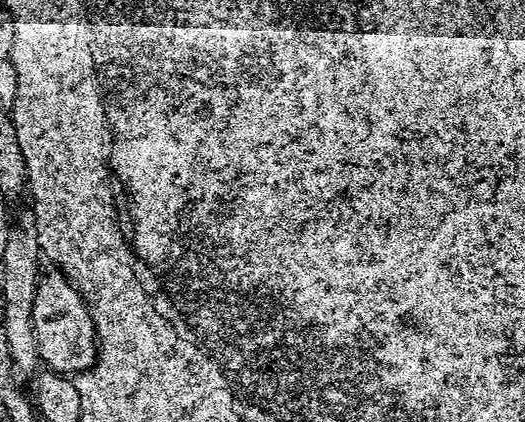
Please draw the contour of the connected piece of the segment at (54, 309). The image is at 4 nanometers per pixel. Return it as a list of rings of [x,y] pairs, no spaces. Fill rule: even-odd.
[[[53,269],[50,275],[40,276],[33,306],[33,328],[41,354],[40,362],[46,368],[73,377],[88,372],[96,363],[99,344],[93,318],[85,306],[85,298],[60,270]]]

